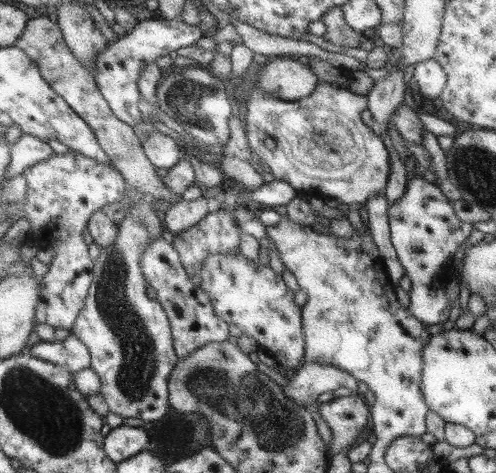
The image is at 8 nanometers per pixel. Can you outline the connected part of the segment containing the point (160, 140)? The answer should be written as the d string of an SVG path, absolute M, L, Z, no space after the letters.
M154 130L143 144L143 150L152 165L157 168L164 167L167 170L174 167L182 159L180 148L176 144L176 140L158 130Z

